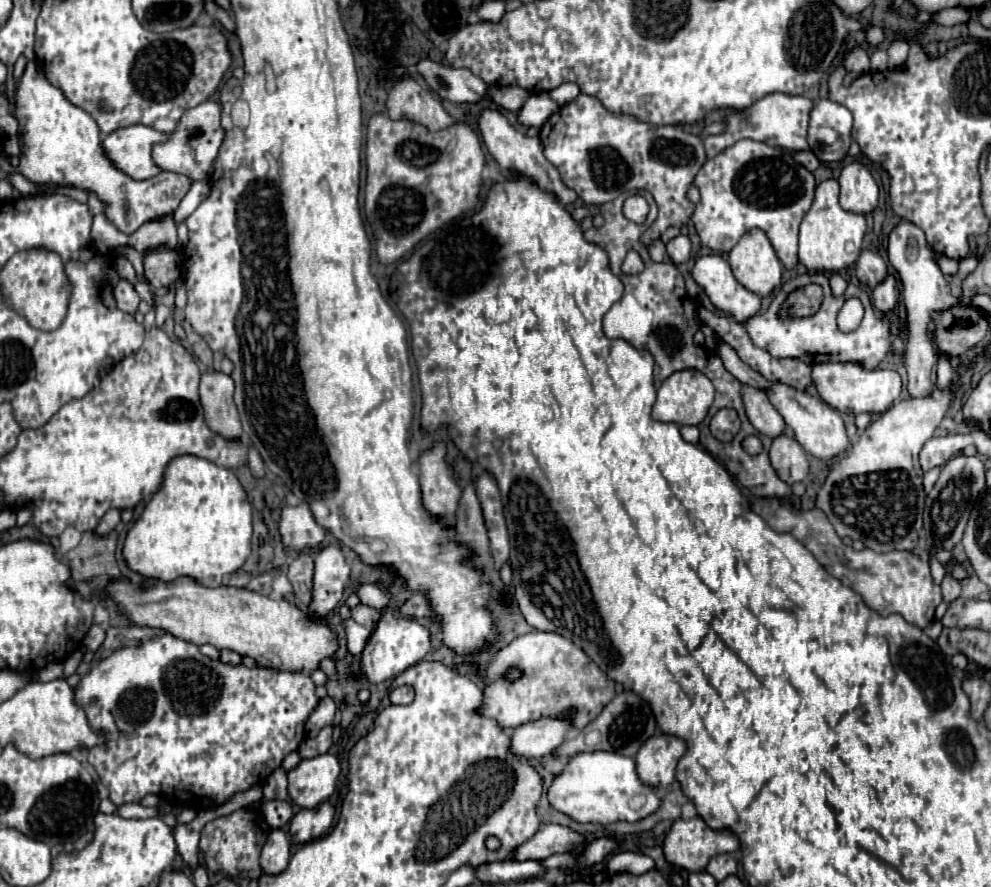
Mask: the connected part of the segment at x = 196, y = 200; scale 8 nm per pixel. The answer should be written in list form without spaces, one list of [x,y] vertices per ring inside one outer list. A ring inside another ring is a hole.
[[[192,181],[192,187],[190,187],[190,191],[186,193],[186,197],[180,201],[180,205],[178,205],[178,209],[176,209],[176,213],[172,213],[172,219],[174,219],[174,223],[180,223],[180,221],[184,221],[206,197],[208,197],[208,193],[210,193],[210,185],[208,185],[208,181]]]

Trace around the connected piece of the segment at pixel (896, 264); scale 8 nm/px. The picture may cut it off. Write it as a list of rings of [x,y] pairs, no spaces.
[[[900,221],[888,241],[888,259],[902,281],[902,297],[906,311],[944,311],[958,305],[958,299],[950,293],[950,287],[934,261],[934,251],[926,243],[924,231],[910,221]]]

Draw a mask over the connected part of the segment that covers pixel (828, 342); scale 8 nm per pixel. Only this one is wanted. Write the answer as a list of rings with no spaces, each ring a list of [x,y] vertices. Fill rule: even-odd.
[[[814,273],[814,275],[800,275],[792,281],[788,281],[780,293],[774,297],[774,301],[770,303],[770,309],[758,317],[752,317],[750,321],[746,321],[746,331],[752,339],[752,343],[764,351],[768,351],[772,357],[800,357],[806,363],[814,361],[850,361],[850,363],[860,363],[864,369],[876,369],[878,363],[884,359],[886,351],[890,349],[890,323],[886,319],[878,319],[876,309],[870,305],[868,295],[856,287],[856,285],[848,285],[846,293],[842,297],[832,297],[830,293],[830,285],[828,285],[828,277],[824,273]],[[810,283],[816,283],[822,287],[824,291],[824,301],[820,305],[820,309],[812,315],[812,317],[804,317],[804,319],[780,319],[778,311],[782,307],[782,301],[794,293],[800,287],[806,287]],[[850,297],[858,297],[864,305],[864,319],[860,323],[860,327],[854,333],[842,333],[836,325],[836,315],[842,307],[842,303]]]

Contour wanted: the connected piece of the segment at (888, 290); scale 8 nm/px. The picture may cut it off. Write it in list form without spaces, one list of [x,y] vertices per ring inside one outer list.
[[[888,275],[888,277],[884,279],[884,283],[880,283],[878,287],[874,287],[874,291],[872,291],[874,307],[876,307],[878,311],[882,311],[882,313],[888,313],[888,311],[892,311],[892,309],[896,307],[898,295],[900,295],[900,291],[898,291],[896,279],[894,279],[892,275]]]

